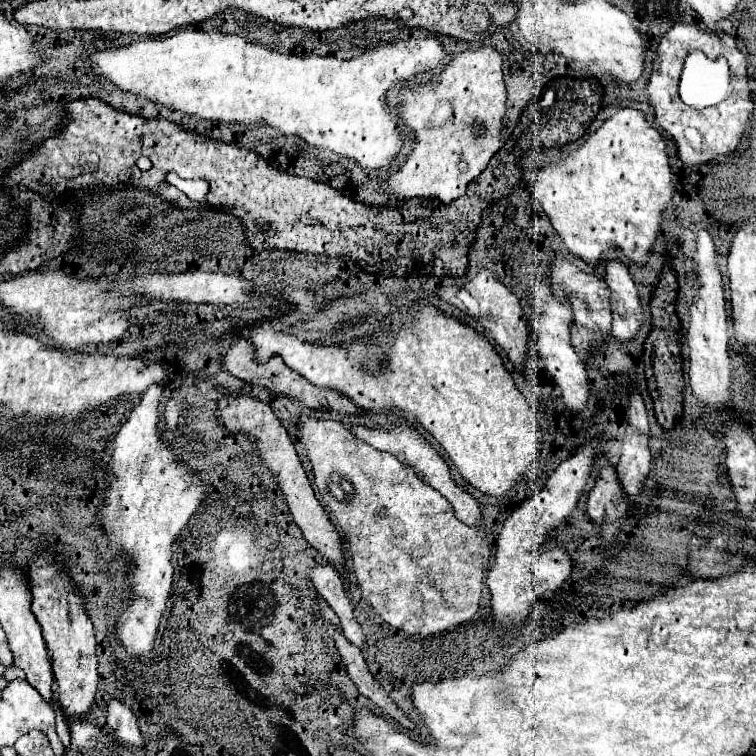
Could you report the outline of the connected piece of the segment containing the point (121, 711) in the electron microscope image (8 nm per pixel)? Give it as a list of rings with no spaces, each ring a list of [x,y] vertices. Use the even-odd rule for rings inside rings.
[[[112,696],[108,702],[108,724],[116,732],[118,740],[132,746],[134,752],[140,752],[144,740],[138,730],[138,720],[136,720],[136,710],[118,696]]]

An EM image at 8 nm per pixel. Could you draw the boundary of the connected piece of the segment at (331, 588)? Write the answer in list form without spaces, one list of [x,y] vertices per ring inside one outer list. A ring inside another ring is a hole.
[[[326,564],[326,566],[312,566],[310,568],[310,580],[314,582],[316,592],[338,614],[346,638],[354,646],[358,646],[360,650],[366,650],[366,636],[362,634],[362,628],[360,628],[358,620],[354,618],[354,606],[346,598],[344,584],[342,584],[342,578],[338,576],[338,572],[330,564]]]

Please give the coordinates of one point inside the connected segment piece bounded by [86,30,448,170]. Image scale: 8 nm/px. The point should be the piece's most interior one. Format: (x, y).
(219, 77)

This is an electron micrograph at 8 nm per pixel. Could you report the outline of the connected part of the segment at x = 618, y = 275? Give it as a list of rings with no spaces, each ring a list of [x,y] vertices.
[[[614,260],[606,264],[606,284],[612,288],[612,336],[620,342],[632,340],[644,322],[644,310],[628,268]]]

